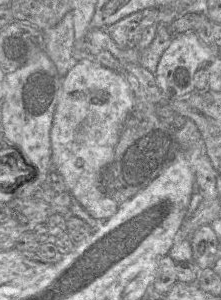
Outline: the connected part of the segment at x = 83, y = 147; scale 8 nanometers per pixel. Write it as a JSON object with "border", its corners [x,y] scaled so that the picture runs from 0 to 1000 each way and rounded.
{"border":[[[362,200],[276,263],[267,320],[231,423],[231,543],[281,583],[312,637],[371,690],[443,737],[525,710],[543,680],[489,653],[457,623],[457,580],[516,527],[557,413],[606,350],[606,313],[561,257],[434,210]]]}

